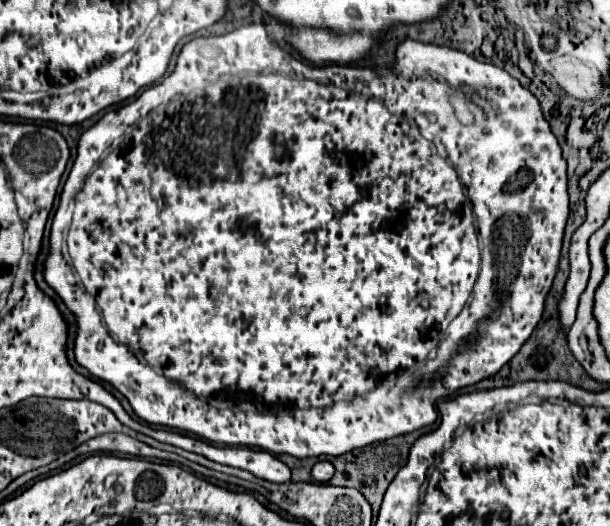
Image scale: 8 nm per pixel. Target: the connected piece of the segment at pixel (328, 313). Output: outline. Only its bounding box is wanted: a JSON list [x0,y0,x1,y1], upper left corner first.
[42,24,568,458]

